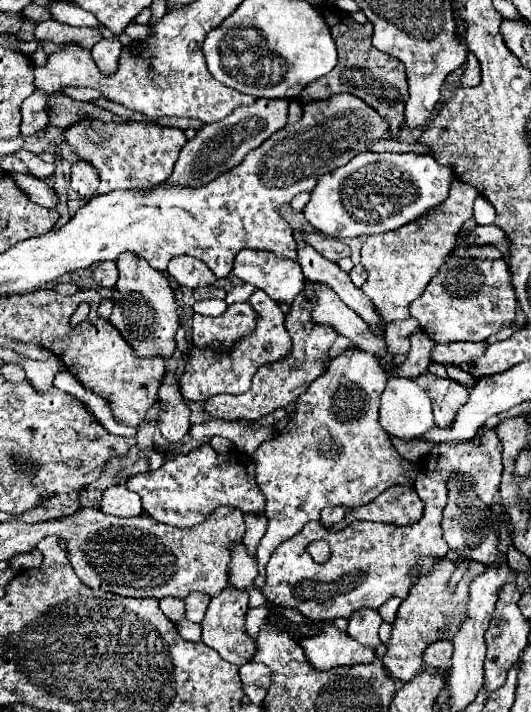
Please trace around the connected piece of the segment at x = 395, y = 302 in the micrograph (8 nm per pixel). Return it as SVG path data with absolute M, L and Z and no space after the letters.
M453 179L445 205L439 205L433 213L429 213L429 217L423 217L413 225L403 225L393 233L367 237L361 247L361 265L369 273L369 279L363 285L363 293L369 297L379 315L379 325L371 327L377 337L383 335L385 325L409 319L411 301L423 293L425 285L433 279L437 269L445 263L445 257L453 251L455 237L463 223L473 217L473 201L477 195L479 193L473 189L473 185Z

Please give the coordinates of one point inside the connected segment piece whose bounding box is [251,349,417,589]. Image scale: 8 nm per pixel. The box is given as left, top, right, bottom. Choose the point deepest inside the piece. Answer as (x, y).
(338, 454)

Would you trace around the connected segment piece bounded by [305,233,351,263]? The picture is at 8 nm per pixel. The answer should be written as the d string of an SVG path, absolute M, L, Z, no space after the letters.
M305 233L305 241L309 241L309 245L313 245L323 257L335 263L351 255L349 245L345 245L343 241L331 239L331 237L321 237L321 233Z

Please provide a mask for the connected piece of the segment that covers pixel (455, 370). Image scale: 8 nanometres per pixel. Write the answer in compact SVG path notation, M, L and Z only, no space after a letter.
M445 365L445 369L447 369L447 375L451 377L451 379L455 379L457 383L461 383L461 385L465 385L465 387L475 387L475 381L469 381L469 373L467 371L463 371L461 367L455 367L455 365Z

